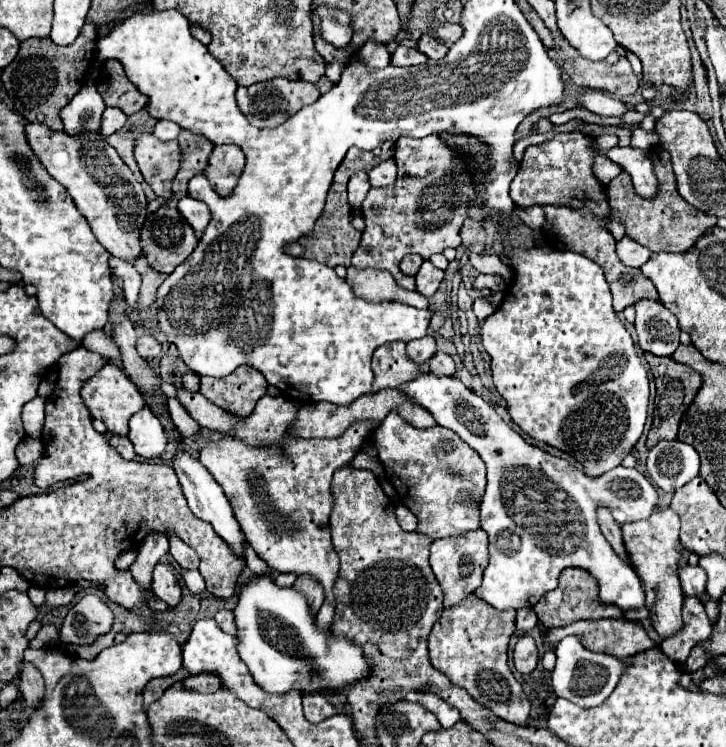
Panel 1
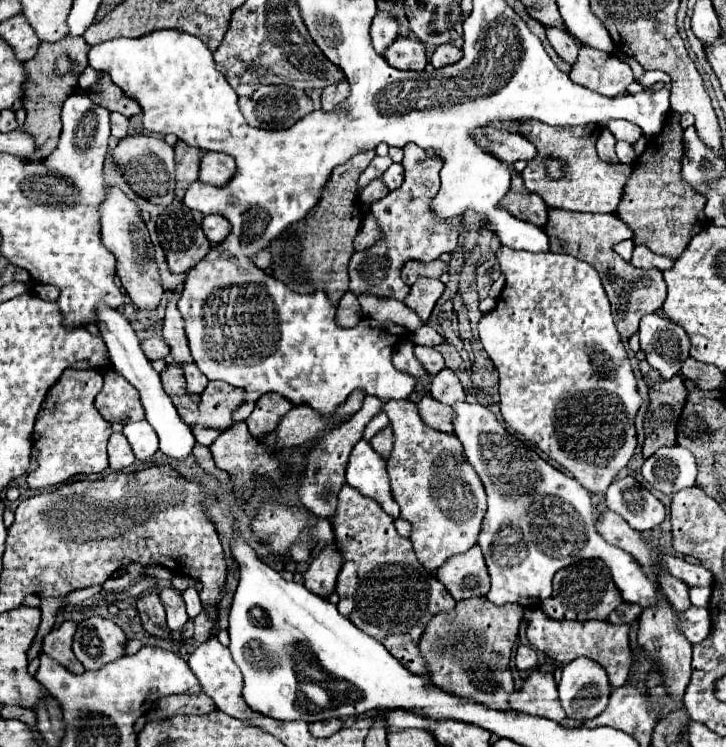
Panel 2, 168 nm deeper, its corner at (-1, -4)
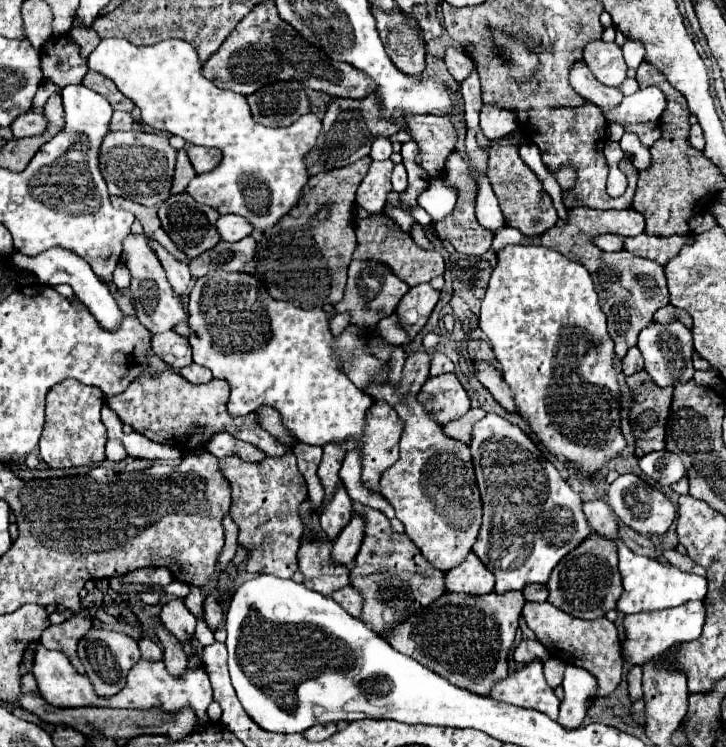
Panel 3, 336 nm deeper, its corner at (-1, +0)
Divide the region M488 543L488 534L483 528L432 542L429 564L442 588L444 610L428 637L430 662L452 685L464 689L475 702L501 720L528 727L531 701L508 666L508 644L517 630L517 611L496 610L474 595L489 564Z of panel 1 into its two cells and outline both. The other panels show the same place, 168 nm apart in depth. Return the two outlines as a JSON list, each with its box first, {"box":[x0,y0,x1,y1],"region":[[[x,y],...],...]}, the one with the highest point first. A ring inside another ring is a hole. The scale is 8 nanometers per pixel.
[{"box":[429,528,489,609],"region":[[[483,528],[469,530],[455,537],[439,538],[432,542],[429,564],[443,592],[444,609],[457,606],[482,583],[483,572],[489,564],[488,534]]]},{"box":[427,593,531,727],"region":[[[474,593],[469,594],[457,606],[443,610],[430,631],[427,647],[432,667],[444,674],[452,685],[464,689],[475,702],[501,720],[528,727],[531,701],[508,666],[508,644],[517,630],[516,614],[514,609],[496,610]]]}]

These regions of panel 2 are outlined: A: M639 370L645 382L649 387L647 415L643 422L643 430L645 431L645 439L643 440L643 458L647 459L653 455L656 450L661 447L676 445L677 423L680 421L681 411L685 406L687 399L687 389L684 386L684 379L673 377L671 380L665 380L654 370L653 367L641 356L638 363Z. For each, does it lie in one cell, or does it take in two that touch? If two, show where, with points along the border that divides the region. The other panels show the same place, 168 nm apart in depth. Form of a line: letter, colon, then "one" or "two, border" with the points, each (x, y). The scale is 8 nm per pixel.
A: one

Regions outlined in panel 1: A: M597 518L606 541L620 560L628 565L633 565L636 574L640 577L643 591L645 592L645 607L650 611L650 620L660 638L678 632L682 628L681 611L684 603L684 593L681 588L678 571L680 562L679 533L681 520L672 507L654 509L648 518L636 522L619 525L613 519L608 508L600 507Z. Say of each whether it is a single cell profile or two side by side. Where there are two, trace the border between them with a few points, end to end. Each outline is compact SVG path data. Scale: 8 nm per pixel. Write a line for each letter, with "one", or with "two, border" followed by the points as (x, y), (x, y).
A: two, border (621, 525), (623, 543), (632, 564)

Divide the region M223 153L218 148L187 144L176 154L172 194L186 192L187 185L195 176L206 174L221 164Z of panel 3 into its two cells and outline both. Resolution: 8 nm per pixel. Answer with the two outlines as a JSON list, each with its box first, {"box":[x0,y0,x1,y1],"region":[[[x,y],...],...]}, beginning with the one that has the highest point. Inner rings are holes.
[{"box":[186,144,223,175],"region":[[[187,144],[186,151],[197,175],[211,172],[211,170],[214,170],[214,168],[221,164],[223,158],[223,153],[218,148],[205,148]]]},{"box":[171,147,197,194],"region":[[[186,147],[180,148],[176,154],[176,163],[174,167],[174,178],[172,182],[171,192],[172,194],[180,194],[180,192],[186,192],[187,185],[193,178],[195,178],[197,172],[193,169],[193,165],[189,160]]]}]

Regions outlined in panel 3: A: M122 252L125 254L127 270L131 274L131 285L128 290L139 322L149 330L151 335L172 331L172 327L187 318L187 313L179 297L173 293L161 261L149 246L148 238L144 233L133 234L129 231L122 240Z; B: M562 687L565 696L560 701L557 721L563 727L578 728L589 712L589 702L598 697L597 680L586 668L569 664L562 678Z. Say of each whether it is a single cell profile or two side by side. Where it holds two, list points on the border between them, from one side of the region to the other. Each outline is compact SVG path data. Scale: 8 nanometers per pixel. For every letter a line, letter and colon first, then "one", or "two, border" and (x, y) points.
A: one
B: one

